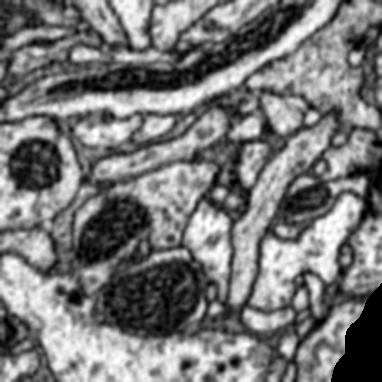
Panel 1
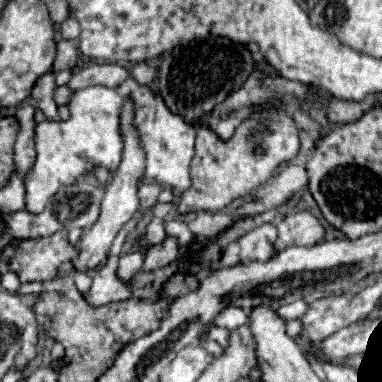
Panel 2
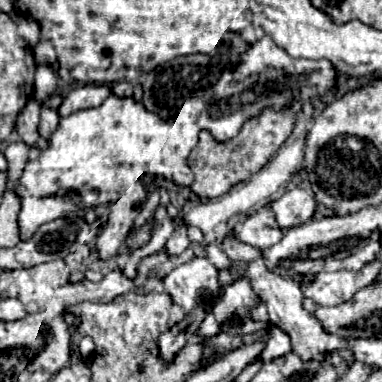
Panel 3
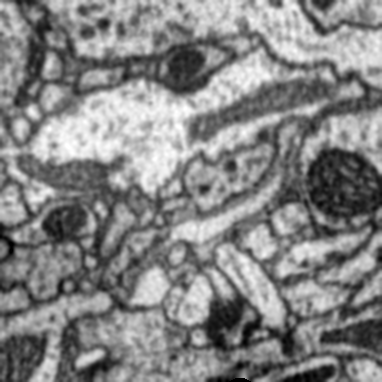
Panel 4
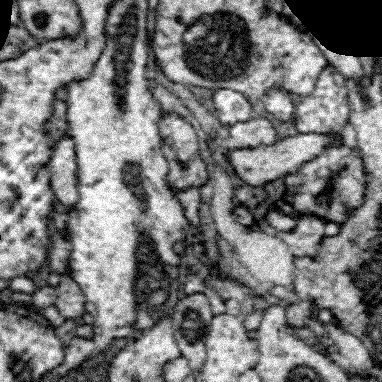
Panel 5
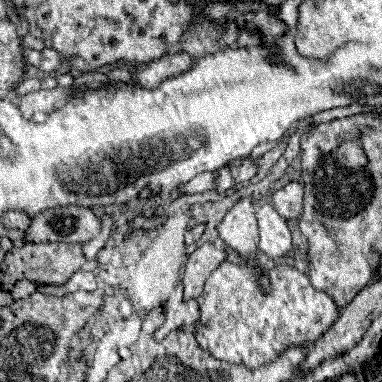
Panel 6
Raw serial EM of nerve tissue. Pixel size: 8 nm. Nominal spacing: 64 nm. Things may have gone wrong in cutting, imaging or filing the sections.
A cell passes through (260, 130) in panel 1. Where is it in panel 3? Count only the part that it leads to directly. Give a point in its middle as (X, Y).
(179, 242)

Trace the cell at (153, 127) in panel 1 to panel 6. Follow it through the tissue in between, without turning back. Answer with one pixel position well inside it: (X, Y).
(275, 235)

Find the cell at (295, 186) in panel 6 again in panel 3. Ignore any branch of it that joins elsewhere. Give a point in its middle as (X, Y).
(295, 207)

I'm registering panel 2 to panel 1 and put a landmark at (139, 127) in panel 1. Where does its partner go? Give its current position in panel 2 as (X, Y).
(267, 242)

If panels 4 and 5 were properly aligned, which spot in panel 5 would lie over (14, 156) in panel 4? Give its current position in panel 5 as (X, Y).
(116, 351)

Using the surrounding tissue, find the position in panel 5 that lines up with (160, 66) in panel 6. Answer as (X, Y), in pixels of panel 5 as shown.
(59, 180)

